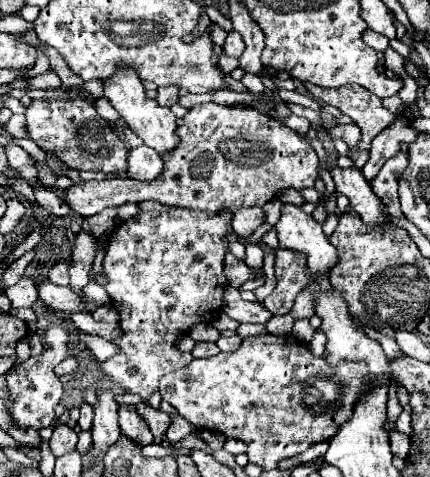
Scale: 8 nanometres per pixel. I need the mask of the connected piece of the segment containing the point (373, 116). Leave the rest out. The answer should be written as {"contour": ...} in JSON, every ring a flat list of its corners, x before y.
{"contour":[[306,82,304,88,306,88,306,90,310,92,310,96,314,96,318,102,330,104,330,106,338,108,342,114,350,116,350,118,354,120,354,124,360,128,360,132,362,132,360,142,358,142,356,146,350,146,350,148,348,148,348,150,350,150,350,152,348,152,348,158,352,158,354,168,362,168,362,166,368,162,372,140,374,140,382,130,386,130,392,122,396,122,398,116,402,116,402,114,392,114,390,110,386,110,386,108,382,106,382,98,372,96,366,88,360,88,360,86,356,86,356,84,350,84,350,86,346,86,346,88,320,88,320,86,314,86,314,84]]}

